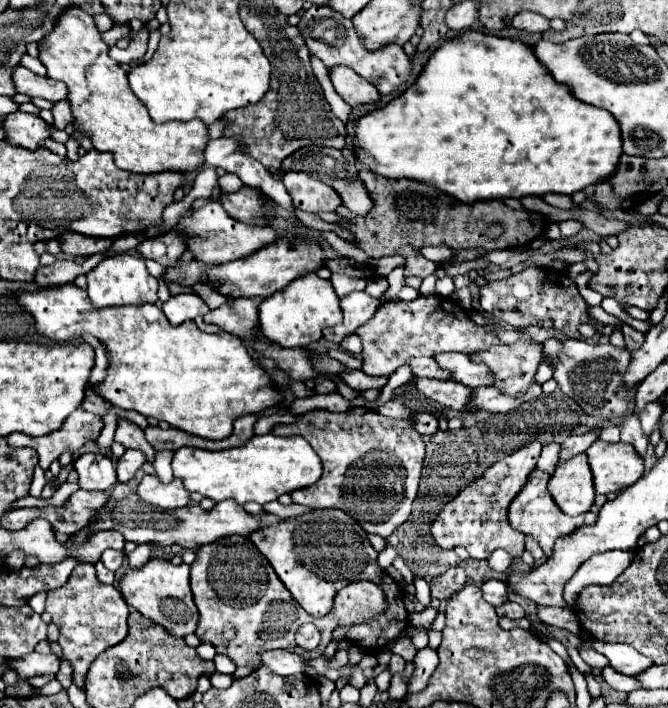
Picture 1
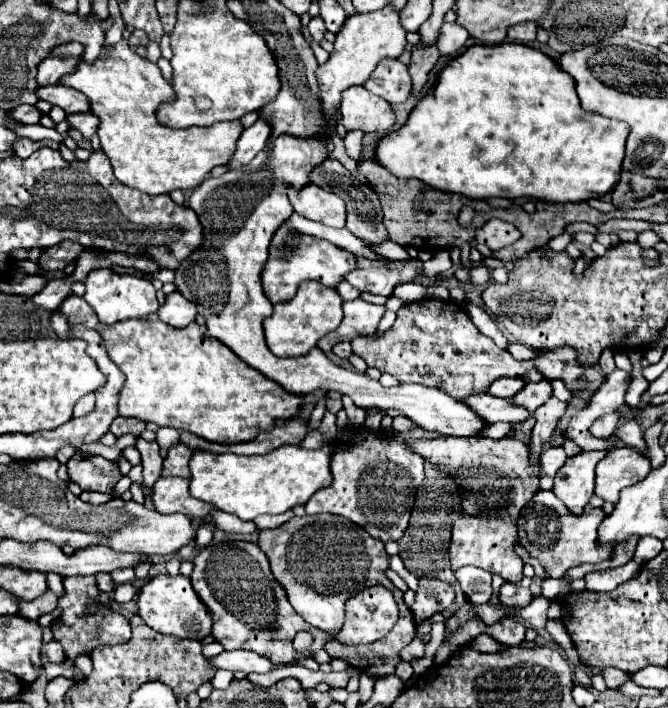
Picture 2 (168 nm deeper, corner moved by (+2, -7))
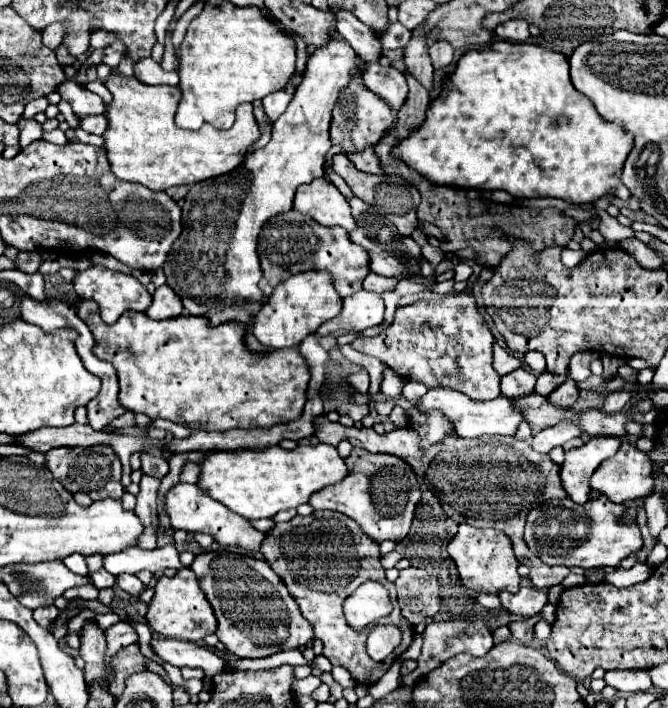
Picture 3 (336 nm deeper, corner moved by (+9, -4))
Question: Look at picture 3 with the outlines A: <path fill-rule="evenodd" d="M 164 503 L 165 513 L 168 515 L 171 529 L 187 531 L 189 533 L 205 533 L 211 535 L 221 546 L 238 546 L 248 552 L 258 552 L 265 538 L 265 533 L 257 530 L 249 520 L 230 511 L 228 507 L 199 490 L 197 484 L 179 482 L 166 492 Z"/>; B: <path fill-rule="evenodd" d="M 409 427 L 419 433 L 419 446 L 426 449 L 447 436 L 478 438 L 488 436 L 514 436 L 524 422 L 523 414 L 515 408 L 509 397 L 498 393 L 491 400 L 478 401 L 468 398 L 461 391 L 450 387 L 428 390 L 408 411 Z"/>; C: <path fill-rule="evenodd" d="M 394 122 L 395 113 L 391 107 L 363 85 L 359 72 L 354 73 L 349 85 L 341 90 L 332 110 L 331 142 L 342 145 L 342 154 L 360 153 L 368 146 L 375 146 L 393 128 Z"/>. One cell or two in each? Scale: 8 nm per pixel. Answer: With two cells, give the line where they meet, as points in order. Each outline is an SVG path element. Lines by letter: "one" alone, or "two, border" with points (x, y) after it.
A: one
B: two, border (413, 405), (424, 413), (432, 410), (440, 411), (450, 422), (455, 435)
C: one

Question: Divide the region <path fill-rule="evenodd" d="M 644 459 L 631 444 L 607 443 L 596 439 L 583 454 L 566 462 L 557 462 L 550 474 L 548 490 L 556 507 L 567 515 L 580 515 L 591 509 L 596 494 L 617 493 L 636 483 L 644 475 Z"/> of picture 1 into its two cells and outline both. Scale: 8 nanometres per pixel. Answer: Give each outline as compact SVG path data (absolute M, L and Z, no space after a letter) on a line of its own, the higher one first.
M596 439L585 451L596 494L617 493L644 475L644 459L631 444Z
M583 452L570 461L557 462L550 474L548 490L563 513L576 516L589 511L596 491L587 454Z

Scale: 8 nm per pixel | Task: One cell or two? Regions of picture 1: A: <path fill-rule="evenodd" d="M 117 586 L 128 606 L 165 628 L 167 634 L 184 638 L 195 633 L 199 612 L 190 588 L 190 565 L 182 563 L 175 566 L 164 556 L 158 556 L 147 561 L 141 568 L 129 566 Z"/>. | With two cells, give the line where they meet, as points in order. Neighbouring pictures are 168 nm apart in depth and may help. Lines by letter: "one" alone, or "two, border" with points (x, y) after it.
A: one

